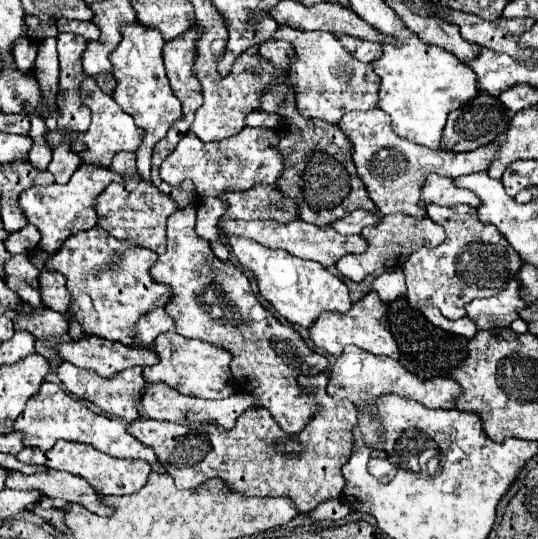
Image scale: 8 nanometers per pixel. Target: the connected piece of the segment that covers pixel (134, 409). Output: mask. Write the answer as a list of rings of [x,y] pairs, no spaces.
[[[62,362],[58,366],[58,378],[68,388],[70,394],[74,394],[74,396],[78,396],[82,400],[94,402],[98,408],[102,408],[110,416],[124,418],[126,422],[144,418],[142,412],[140,412],[140,398],[142,398],[142,392],[148,388],[148,382],[142,378],[142,368],[140,366],[128,368],[128,370],[120,372],[120,374],[116,374],[114,378],[102,378],[92,370],[82,370],[82,368],[76,368],[70,362]]]

